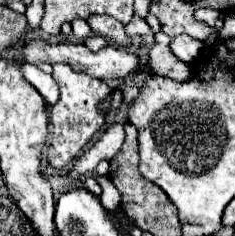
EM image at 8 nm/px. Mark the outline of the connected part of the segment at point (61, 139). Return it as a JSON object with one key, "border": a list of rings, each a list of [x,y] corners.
{"border":[[[53,64],[53,78],[59,84],[61,98],[55,106],[51,106],[51,146],[47,148],[47,160],[53,168],[65,168],[101,130],[105,124],[105,112],[101,110],[101,102],[113,92],[109,84],[103,80],[85,76],[69,68],[69,64]]]}

